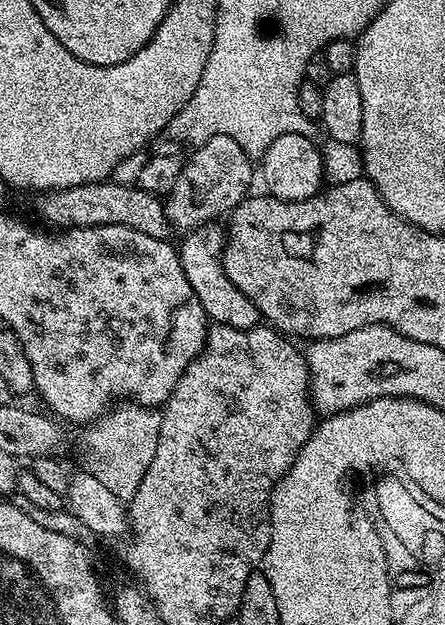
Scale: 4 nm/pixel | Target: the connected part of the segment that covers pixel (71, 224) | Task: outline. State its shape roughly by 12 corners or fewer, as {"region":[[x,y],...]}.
{"region":[[131,183],[35,197],[56,230],[130,226],[168,240],[161,197]]}

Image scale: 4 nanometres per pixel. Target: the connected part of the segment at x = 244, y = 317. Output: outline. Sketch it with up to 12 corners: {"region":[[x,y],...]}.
{"region":[[198,226],[178,244],[190,290],[209,321],[261,323],[258,306],[224,273],[226,232]]}

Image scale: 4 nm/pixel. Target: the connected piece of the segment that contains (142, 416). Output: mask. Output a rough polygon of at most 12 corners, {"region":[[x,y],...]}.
{"region":[[124,402],[87,425],[83,467],[131,502],[160,412]]}

